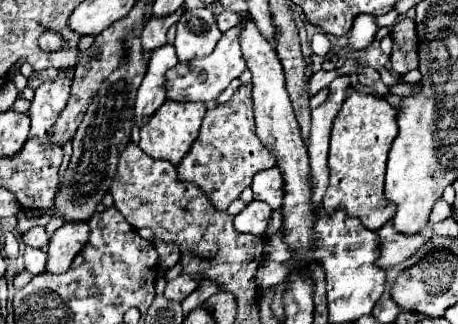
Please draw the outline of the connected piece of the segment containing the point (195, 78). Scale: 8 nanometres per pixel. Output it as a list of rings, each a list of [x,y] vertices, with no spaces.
[[[235,26],[235,28],[227,30],[209,56],[195,58],[193,62],[179,62],[177,66],[169,68],[167,74],[165,74],[167,100],[173,100],[173,102],[209,102],[209,100],[217,100],[217,96],[231,84],[231,80],[239,78],[247,70],[245,60],[243,60],[241,50],[239,50],[239,32],[241,32],[241,26]]]

